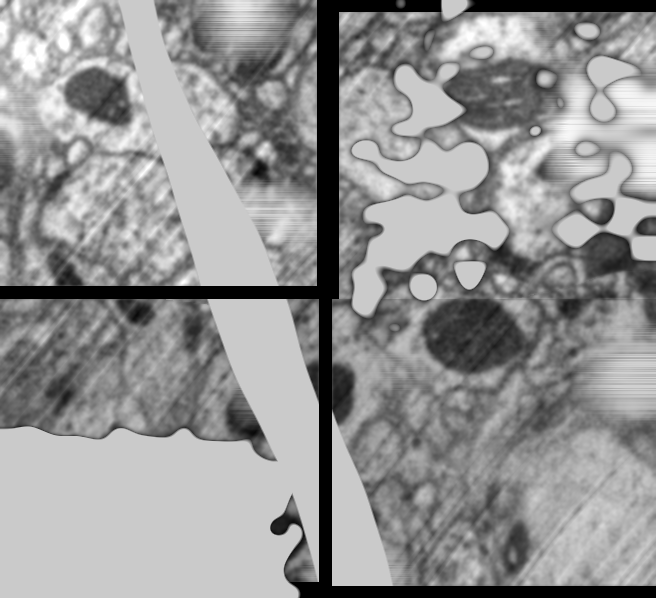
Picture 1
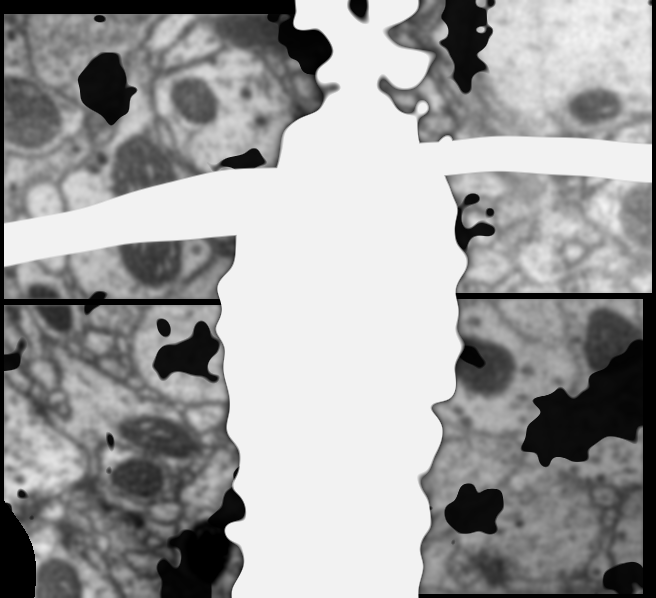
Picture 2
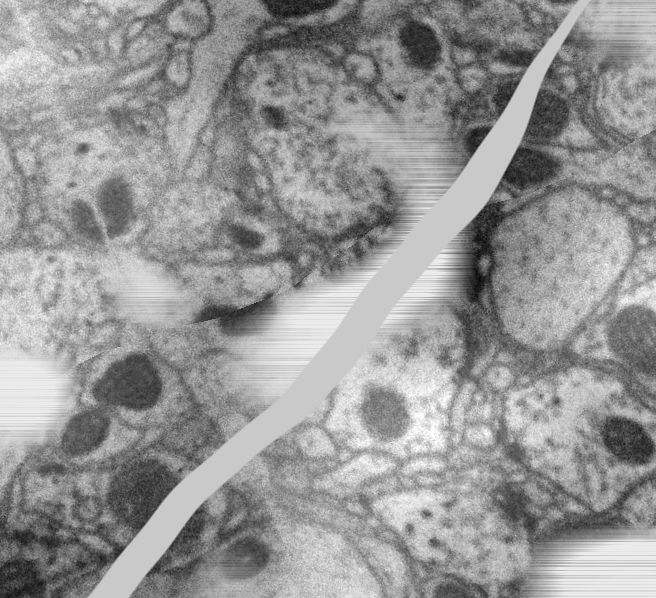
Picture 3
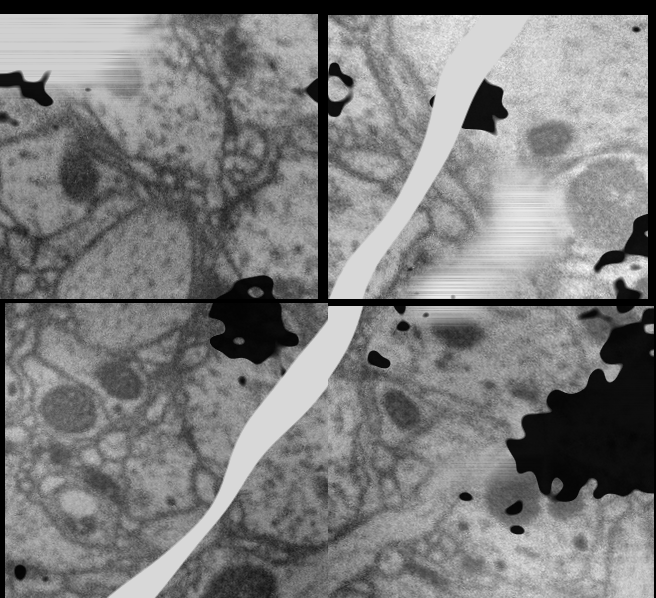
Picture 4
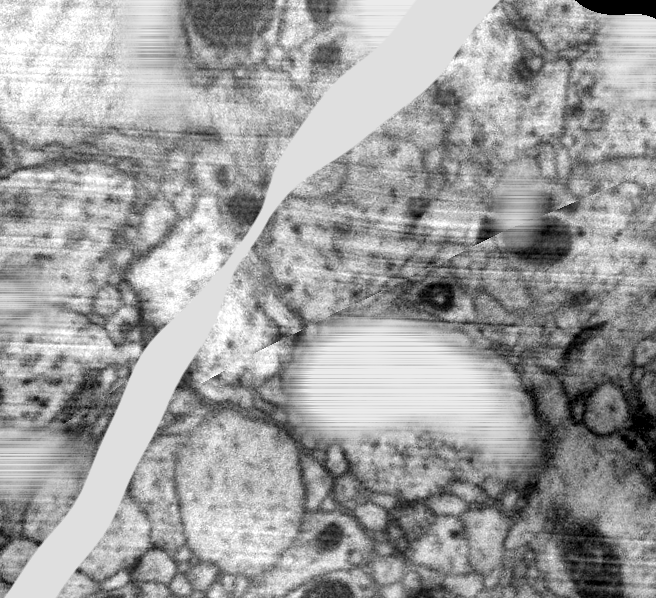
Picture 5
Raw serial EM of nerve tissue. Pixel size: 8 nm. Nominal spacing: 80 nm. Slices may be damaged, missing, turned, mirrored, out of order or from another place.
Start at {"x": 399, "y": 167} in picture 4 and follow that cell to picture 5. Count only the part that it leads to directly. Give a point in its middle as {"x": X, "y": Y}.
{"x": 158, "y": 221}

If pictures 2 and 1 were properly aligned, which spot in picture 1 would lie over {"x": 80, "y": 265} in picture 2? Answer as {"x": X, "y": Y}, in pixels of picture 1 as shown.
{"x": 477, "y": 22}

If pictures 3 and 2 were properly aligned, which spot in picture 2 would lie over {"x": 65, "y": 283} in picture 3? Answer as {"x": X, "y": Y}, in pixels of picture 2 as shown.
{"x": 606, "y": 449}

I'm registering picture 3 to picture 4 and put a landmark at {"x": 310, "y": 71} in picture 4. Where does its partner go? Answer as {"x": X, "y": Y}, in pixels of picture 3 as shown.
{"x": 452, "y": 519}

